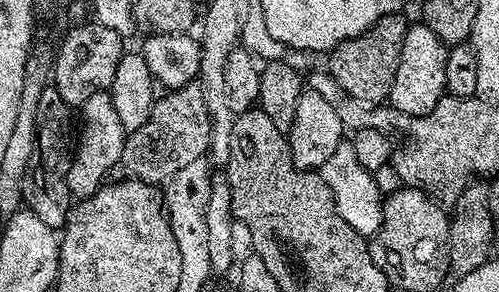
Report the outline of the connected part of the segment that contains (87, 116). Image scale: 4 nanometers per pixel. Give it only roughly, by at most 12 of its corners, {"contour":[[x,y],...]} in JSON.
{"contour":[[108,90],[81,107],[68,189],[98,192],[127,136]]}

